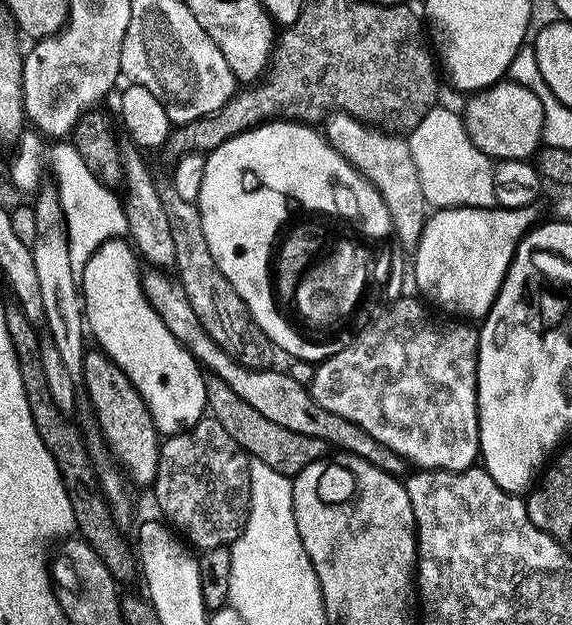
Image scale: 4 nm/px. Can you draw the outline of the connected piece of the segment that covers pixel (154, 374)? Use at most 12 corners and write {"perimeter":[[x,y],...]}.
{"perimeter":[[108,240],[83,271],[100,351],[170,438],[207,416],[203,368]]}

